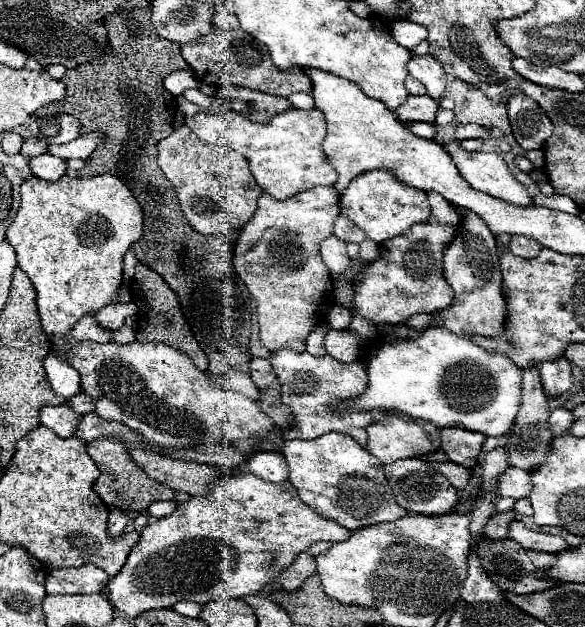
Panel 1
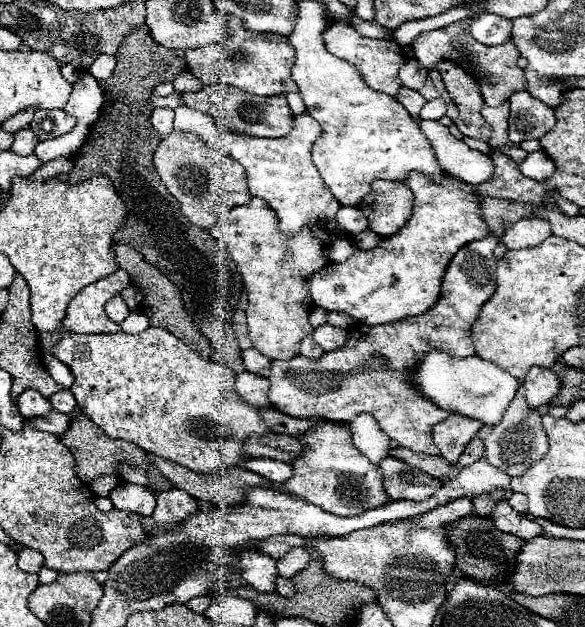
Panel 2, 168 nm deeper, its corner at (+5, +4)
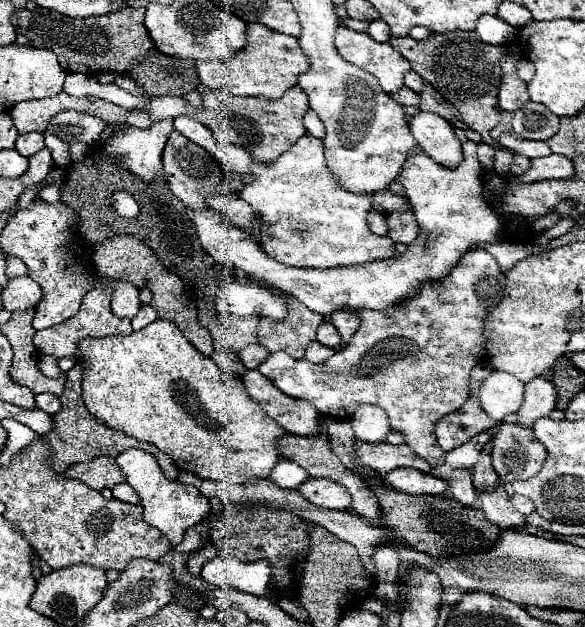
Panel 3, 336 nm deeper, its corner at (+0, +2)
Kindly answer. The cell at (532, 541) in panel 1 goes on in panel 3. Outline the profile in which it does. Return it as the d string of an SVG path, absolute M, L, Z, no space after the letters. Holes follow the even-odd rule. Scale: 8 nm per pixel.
M498 484L492 492L490 490L478 490L478 498L482 502L482 510L486 512L486 518L508 530L508 528L518 528L526 524L526 516L522 516L520 512L514 510L514 506L510 504L510 496L506 494L504 486Z

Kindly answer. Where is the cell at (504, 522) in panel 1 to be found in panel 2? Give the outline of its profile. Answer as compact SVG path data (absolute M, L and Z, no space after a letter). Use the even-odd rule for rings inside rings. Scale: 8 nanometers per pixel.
M495 490L491 494L481 494L473 498L473 514L477 516L491 516L493 514L493 506L497 502L505 500L505 492L503 490Z

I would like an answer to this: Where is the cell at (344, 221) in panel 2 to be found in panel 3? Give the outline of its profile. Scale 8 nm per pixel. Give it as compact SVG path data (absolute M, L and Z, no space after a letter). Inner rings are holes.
M374 210L368 214L368 226L370 226L370 230L372 230L376 236L386 236L386 234L388 234L388 226L386 226L384 214L378 214L378 212L374 212Z

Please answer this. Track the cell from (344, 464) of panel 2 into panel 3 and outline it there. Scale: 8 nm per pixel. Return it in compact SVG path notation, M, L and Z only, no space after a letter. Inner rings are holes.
M308 478L306 482L300 484L298 490L306 500L322 508L350 510L350 504L352 504L348 490L328 478Z

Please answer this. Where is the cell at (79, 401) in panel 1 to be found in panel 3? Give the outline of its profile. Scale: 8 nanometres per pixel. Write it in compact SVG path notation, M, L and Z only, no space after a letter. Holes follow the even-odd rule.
M38 394L34 400L36 400L36 408L48 412L50 416L54 416L54 412L60 412L60 400L58 400L58 396Z

